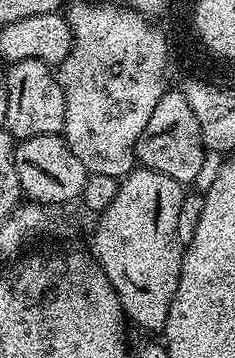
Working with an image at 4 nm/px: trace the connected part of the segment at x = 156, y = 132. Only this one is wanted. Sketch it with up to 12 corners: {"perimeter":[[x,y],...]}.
{"perimeter":[[181,90],[160,97],[137,162],[189,185],[208,152]]}

